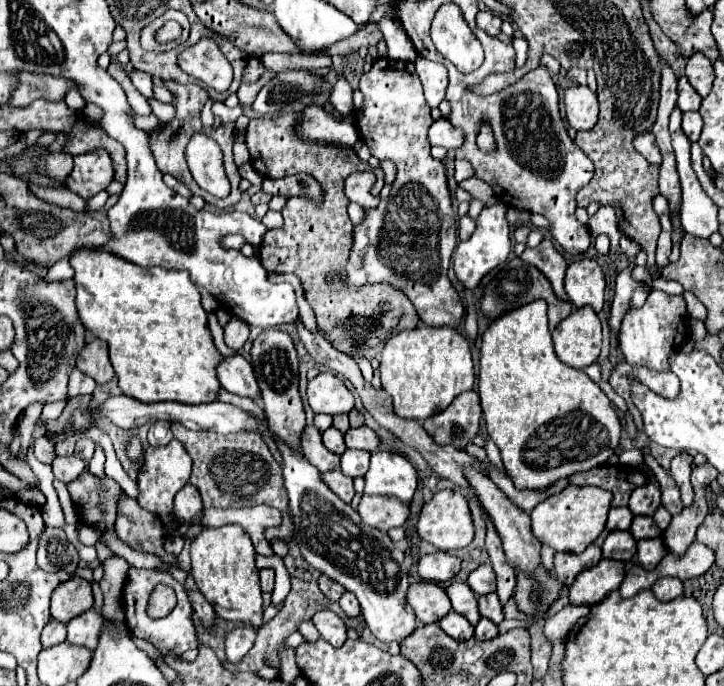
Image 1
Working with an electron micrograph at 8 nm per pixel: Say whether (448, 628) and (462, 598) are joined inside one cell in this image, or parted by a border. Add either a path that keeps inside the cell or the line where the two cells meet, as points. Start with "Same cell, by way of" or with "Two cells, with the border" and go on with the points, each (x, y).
Two cells, with the border (452, 609), (455, 612), (461, 614), (461, 616), (464, 616), (474, 627)

